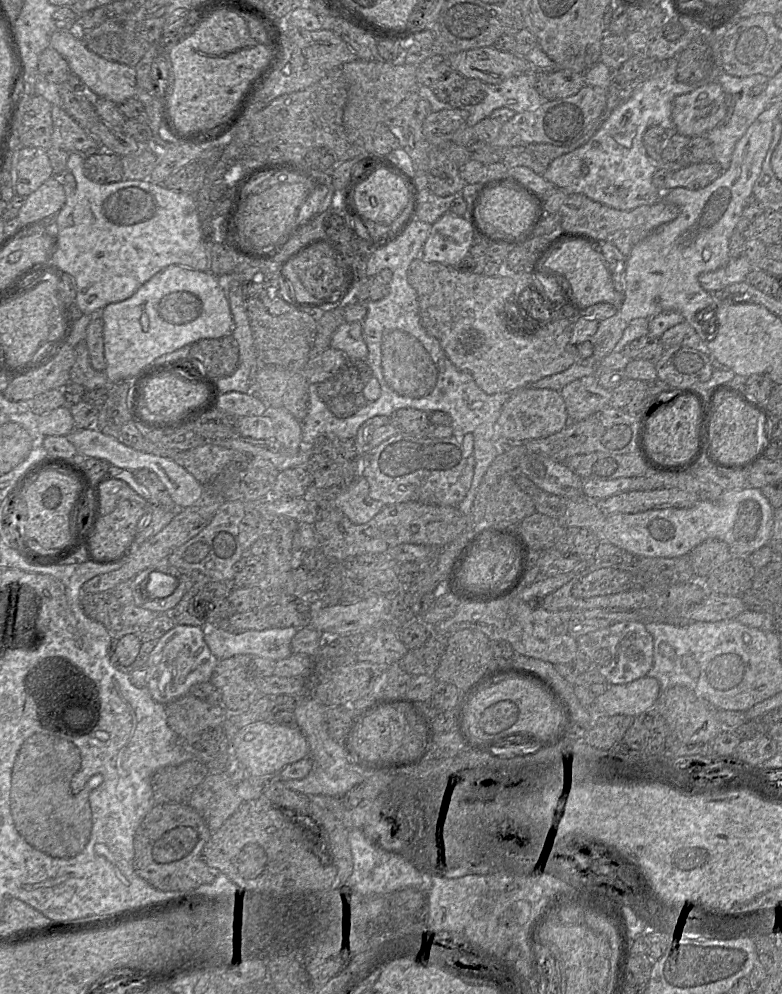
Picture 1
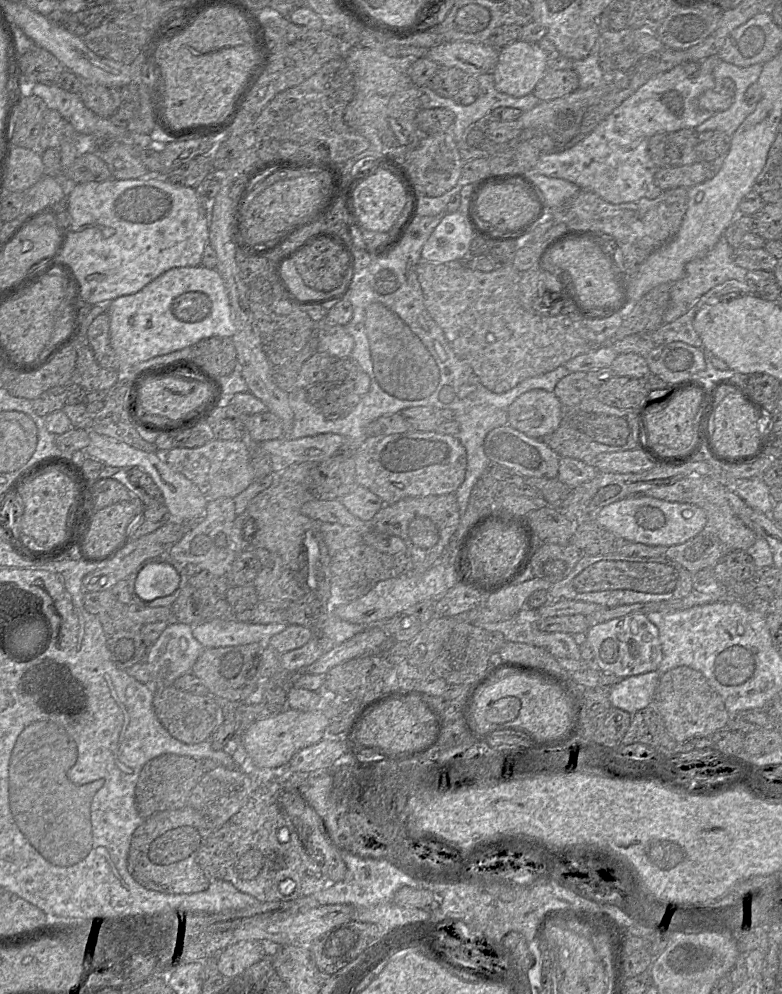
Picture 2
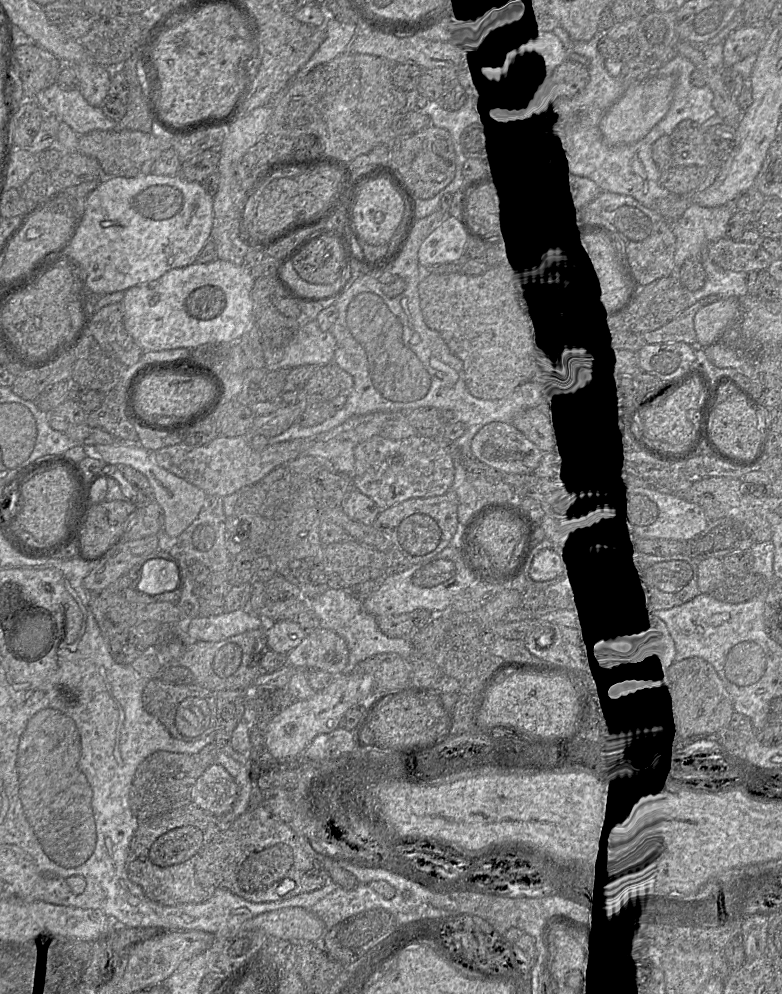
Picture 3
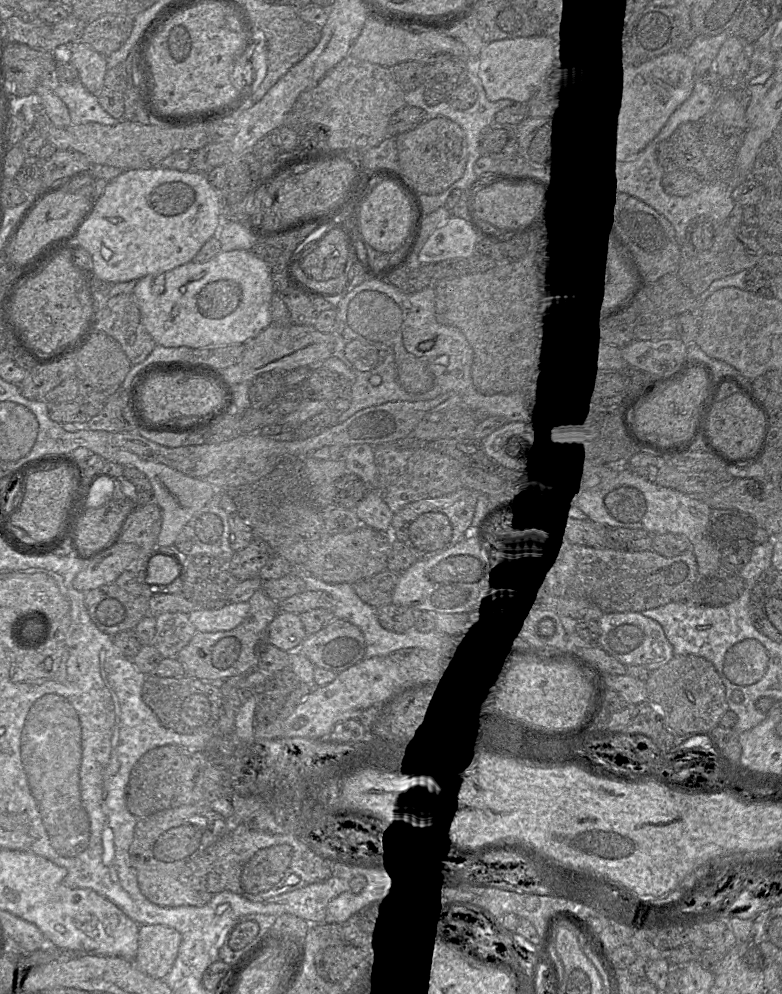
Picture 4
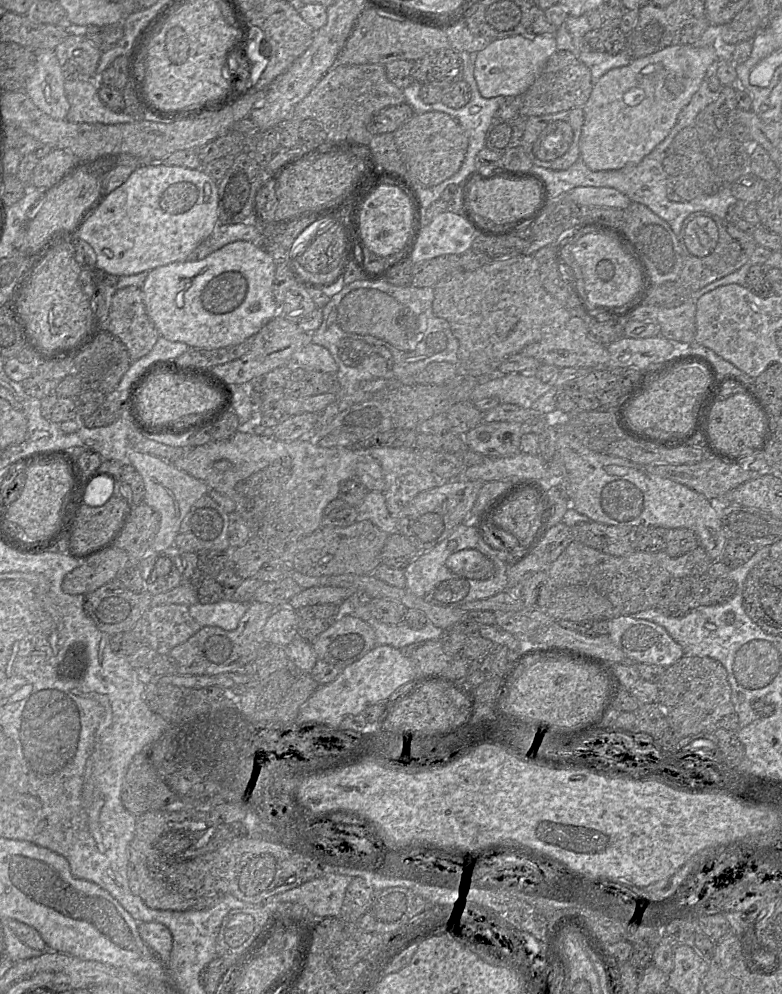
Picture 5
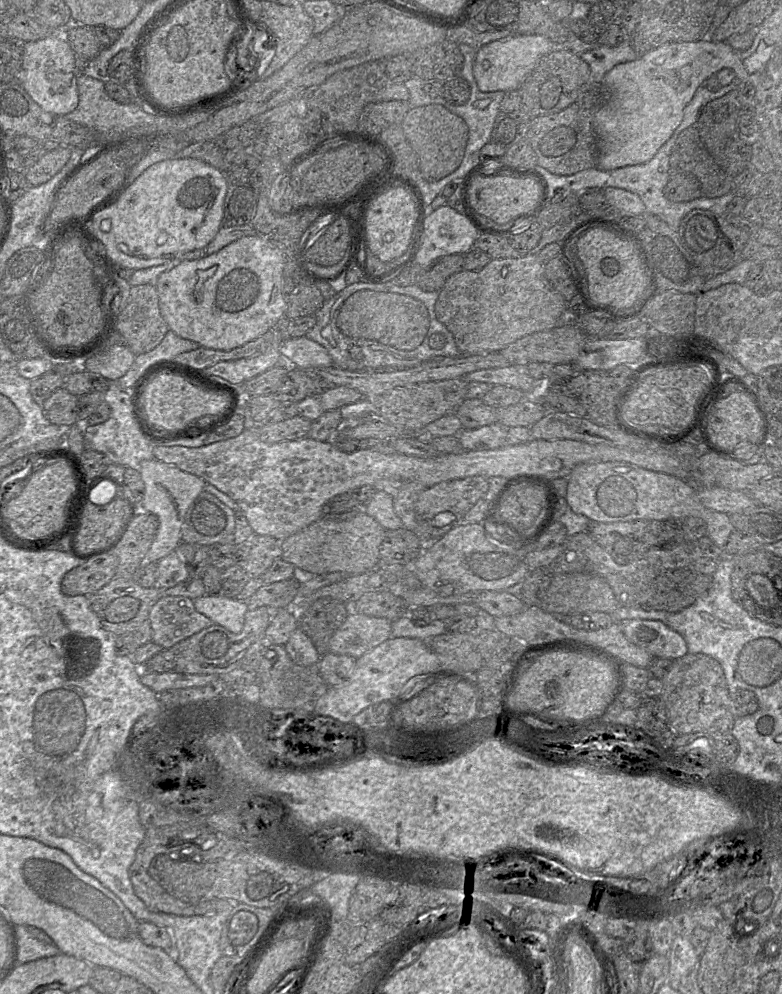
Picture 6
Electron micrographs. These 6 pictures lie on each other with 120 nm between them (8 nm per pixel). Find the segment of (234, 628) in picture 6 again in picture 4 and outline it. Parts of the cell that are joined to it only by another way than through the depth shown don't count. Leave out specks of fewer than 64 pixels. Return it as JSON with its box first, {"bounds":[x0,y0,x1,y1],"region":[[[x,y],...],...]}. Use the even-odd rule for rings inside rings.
{"bounds":[189,602,249,632],"region":[[[228,602],[219,609],[196,609],[189,618],[198,632],[229,631],[244,621],[249,610],[248,602]]]}

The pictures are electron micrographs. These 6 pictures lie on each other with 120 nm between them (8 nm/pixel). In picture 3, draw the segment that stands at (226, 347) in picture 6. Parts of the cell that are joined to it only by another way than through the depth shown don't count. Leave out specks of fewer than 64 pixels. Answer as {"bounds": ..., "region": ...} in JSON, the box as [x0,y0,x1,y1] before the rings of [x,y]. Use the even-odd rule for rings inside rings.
{"bounds":[120,259,255,351],"region":[[[216,259],[171,269],[154,282],[125,290],[120,302],[124,327],[143,351],[235,343],[255,328],[251,299],[254,282],[240,261]]]}

